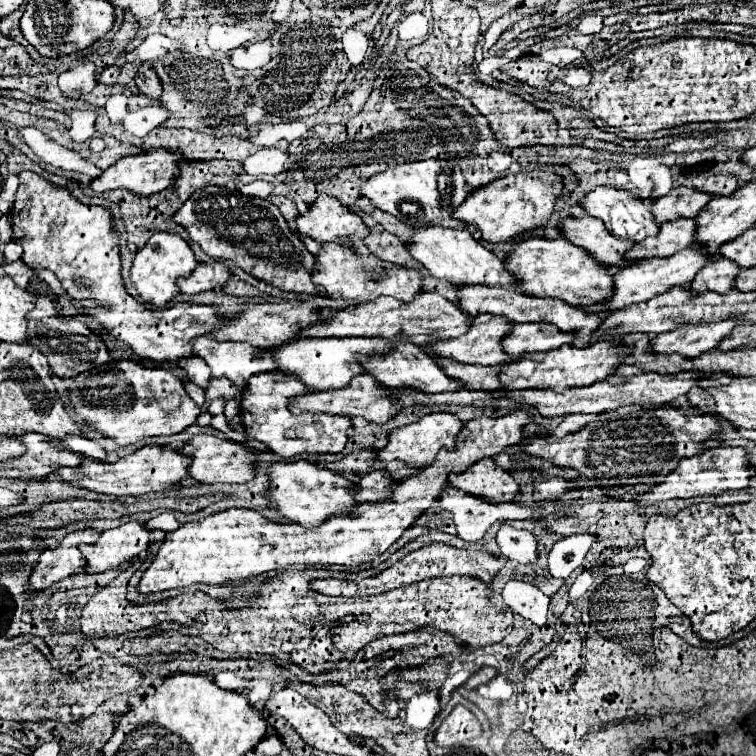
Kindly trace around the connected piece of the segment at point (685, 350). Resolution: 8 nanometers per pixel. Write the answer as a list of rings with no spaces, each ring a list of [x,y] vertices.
[[[719,321],[719,323],[699,323],[699,325],[681,325],[671,333],[661,333],[651,341],[651,353],[671,355],[679,353],[681,357],[699,357],[719,345],[723,337],[731,333],[741,321]]]

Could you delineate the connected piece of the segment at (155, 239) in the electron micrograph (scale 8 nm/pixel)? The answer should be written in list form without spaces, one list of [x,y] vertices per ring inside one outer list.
[[[155,233],[143,249],[137,251],[131,267],[131,281],[135,283],[141,299],[145,303],[151,303],[155,307],[165,307],[175,295],[179,295],[177,279],[189,277],[193,269],[197,267],[195,255],[189,247],[189,243],[175,233]]]

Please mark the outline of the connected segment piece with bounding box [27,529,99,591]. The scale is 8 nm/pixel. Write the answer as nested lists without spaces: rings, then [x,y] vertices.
[[[83,529],[69,533],[55,549],[45,549],[27,581],[29,591],[49,589],[53,583],[79,573],[79,561],[83,555],[79,553],[79,545],[91,545],[99,539],[99,531]]]

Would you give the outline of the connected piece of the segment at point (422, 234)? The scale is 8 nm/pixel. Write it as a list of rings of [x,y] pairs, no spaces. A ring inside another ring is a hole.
[[[419,225],[413,227],[411,239],[405,243],[407,251],[415,261],[419,261],[433,277],[447,279],[453,285],[487,285],[487,287],[505,287],[515,289],[511,273],[505,271],[501,259],[497,259],[491,251],[487,251],[467,229],[445,229],[437,225]]]

